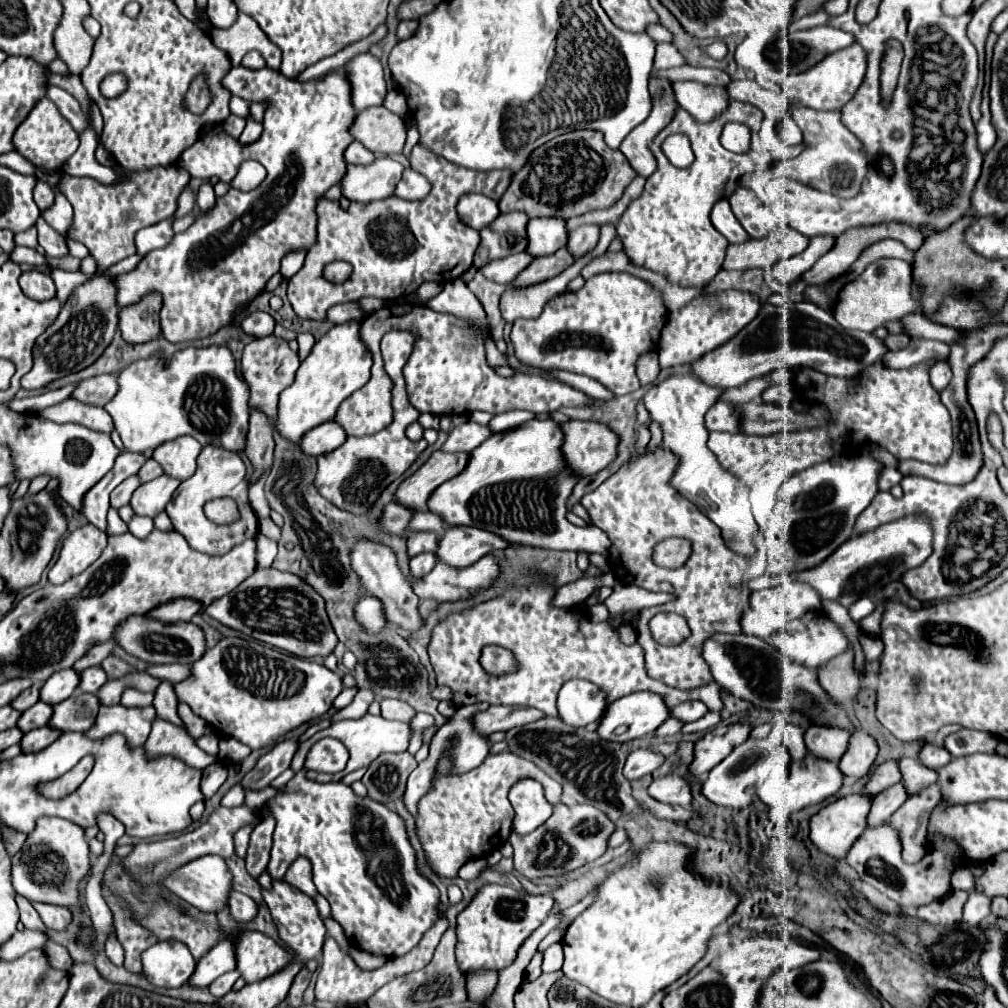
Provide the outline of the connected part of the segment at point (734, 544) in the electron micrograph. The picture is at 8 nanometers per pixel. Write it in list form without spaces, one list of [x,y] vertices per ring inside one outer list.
[[[669,375],[651,387],[643,401],[651,419],[661,423],[663,445],[679,457],[679,467],[671,479],[671,485],[691,503],[695,503],[715,525],[721,527],[725,545],[739,555],[739,551],[747,551],[747,547],[755,543],[757,523],[751,513],[747,487],[727,473],[705,445],[709,433],[705,431],[703,415],[717,401],[719,393],[719,389],[703,385],[693,375]]]

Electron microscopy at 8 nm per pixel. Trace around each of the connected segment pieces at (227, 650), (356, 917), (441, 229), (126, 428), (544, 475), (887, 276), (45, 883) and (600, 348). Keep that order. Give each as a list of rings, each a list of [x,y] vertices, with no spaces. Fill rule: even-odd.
[[[225,637],[215,647],[207,649],[203,657],[191,665],[191,675],[175,683],[173,689],[179,701],[185,701],[191,711],[213,725],[213,729],[221,731],[223,735],[235,737],[251,749],[261,749],[273,747],[289,731],[325,715],[327,709],[331,709],[333,699],[341,693],[343,685],[339,673],[333,673],[325,665],[319,665],[311,659],[295,657],[287,651],[267,647],[249,637]]]
[[[303,771],[295,773],[283,787],[283,793],[275,795],[269,805],[277,819],[271,859],[267,865],[269,875],[273,879],[283,879],[287,867],[297,857],[307,857],[313,865],[313,883],[329,901],[331,917],[341,923],[351,945],[361,947],[361,951],[379,953],[387,959],[403,957],[421,941],[423,933],[437,923],[441,917],[441,911],[437,909],[439,891],[419,875],[403,819],[385,805],[369,797],[357,797],[351,787],[343,783],[315,783],[307,779]]]
[[[421,145],[413,147],[409,159],[411,159],[411,169],[425,175],[427,181],[431,183],[429,195],[421,201],[403,201],[403,199],[391,195],[381,201],[351,203],[349,209],[343,209],[339,205],[339,201],[331,201],[327,197],[317,199],[317,217],[319,217],[317,243],[307,251],[307,259],[305,259],[303,267],[289,279],[289,289],[287,289],[289,301],[299,317],[323,321],[329,307],[339,305],[339,303],[357,301],[361,297],[377,297],[383,301],[407,297],[425,281],[435,281],[435,283],[443,285],[447,281],[459,279],[471,267],[473,253],[479,245],[479,233],[473,227],[467,227],[465,223],[459,221],[455,205],[457,205],[459,197],[465,193],[485,193],[487,197],[501,199],[505,189],[509,187],[511,173],[509,171],[481,173],[481,171],[465,169],[465,167],[453,165],[453,163],[433,155],[431,151],[427,151]],[[335,259],[349,261],[353,265],[353,273],[351,273],[349,281],[345,281],[343,285],[333,285],[321,277],[323,265],[327,265],[329,261],[335,261]]]
[[[227,345],[185,347],[177,351],[171,359],[141,359],[139,363],[131,363],[131,367],[125,367],[119,373],[119,391],[105,405],[105,409],[113,417],[115,429],[125,445],[125,451],[143,453],[145,449],[155,449],[157,445],[181,435],[191,435],[201,445],[217,445],[235,453],[241,453],[243,447],[247,447],[247,383],[243,383],[243,377],[237,375],[235,357]]]
[[[531,419],[531,423],[523,423],[511,431],[493,433],[491,437],[487,437],[487,443],[481,443],[475,451],[471,451],[467,467],[459,475],[455,475],[455,479],[441,483],[431,493],[429,511],[439,515],[443,523],[449,527],[479,527],[511,543],[525,543],[547,549],[571,549],[571,551],[583,549],[589,553],[607,555],[611,543],[609,537],[599,527],[593,525],[575,527],[565,519],[567,497],[571,495],[571,489],[577,483],[577,479],[563,463],[559,451],[561,443],[563,443],[563,433],[559,425],[551,419]]]
[[[891,257],[877,259],[859,275],[855,283],[847,283],[847,287],[841,291],[841,303],[837,303],[833,315],[845,329],[875,331],[877,327],[915,311],[915,301],[909,295],[909,283],[911,269],[907,261]]]
[[[59,817],[37,819],[35,831],[27,835],[23,851],[11,857],[13,887],[29,901],[43,901],[53,905],[77,905],[77,883],[89,871],[89,845],[85,829]]]
[[[601,273],[585,281],[583,289],[579,291],[565,291],[549,299],[537,319],[517,319],[511,329],[511,345],[515,349],[515,357],[523,365],[583,373],[603,383],[615,395],[625,395],[639,389],[635,359],[641,353],[657,347],[659,333],[665,321],[667,307],[663,303],[663,295],[659,295],[659,291],[651,287],[651,283],[627,273]]]

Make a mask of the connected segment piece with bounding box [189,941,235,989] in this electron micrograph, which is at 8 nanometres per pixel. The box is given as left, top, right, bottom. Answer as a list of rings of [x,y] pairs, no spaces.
[[[221,941],[215,945],[207,955],[203,955],[197,961],[197,967],[189,979],[191,987],[205,989],[211,981],[215,981],[219,975],[235,969],[235,953],[233,953],[233,941]]]

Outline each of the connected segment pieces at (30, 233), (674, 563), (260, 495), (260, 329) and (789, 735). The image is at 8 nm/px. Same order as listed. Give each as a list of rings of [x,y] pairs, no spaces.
[[[31,227],[23,233],[15,235],[15,245],[23,245],[23,247],[37,247],[37,229]]]
[[[665,539],[655,547],[655,563],[663,567],[679,567],[691,553],[689,541],[685,539]]]
[[[268,469],[249,489],[249,500],[251,507],[253,507],[253,510],[259,519],[269,517],[271,513],[271,509],[264,493],[264,484],[269,472],[270,469]]]
[[[253,311],[243,319],[243,331],[253,337],[263,337],[273,333],[275,319],[265,311]]]
[[[785,721],[785,729],[783,729],[783,745],[787,747],[791,759],[803,759],[803,755],[807,755],[807,747],[803,741],[803,729],[791,725]]]

